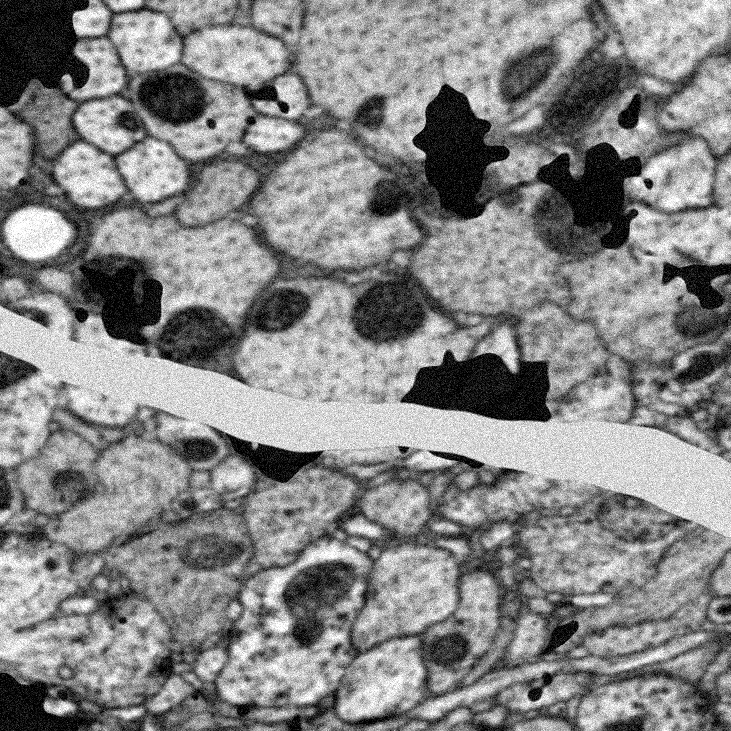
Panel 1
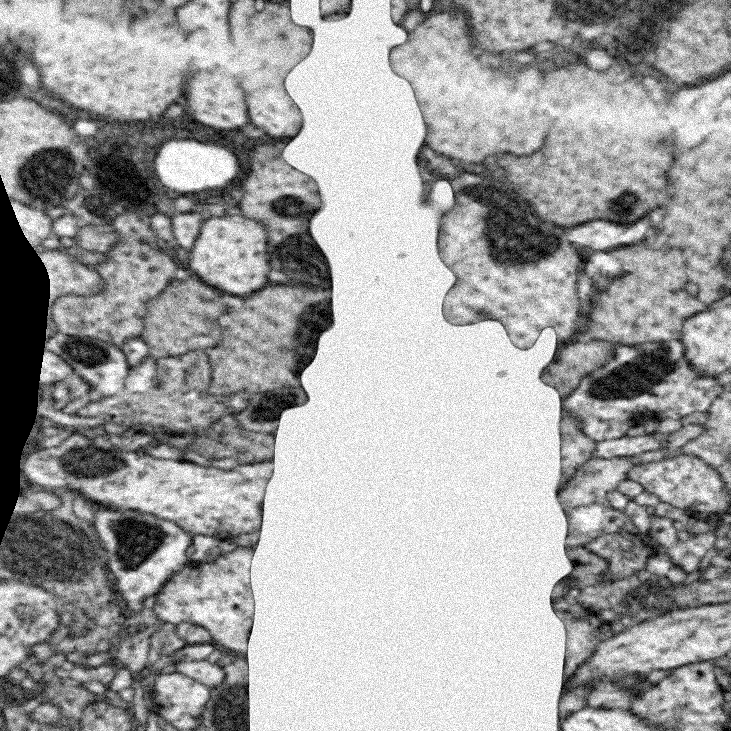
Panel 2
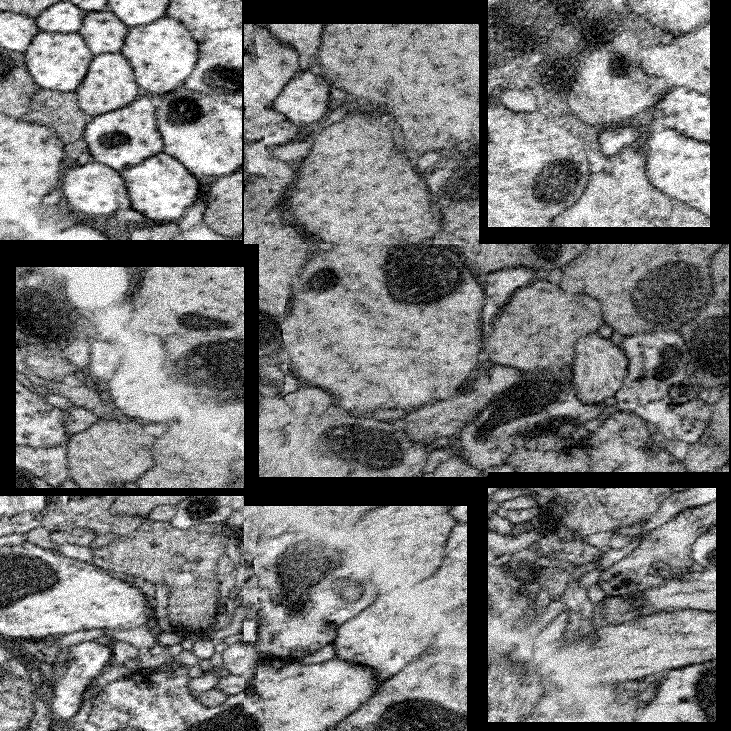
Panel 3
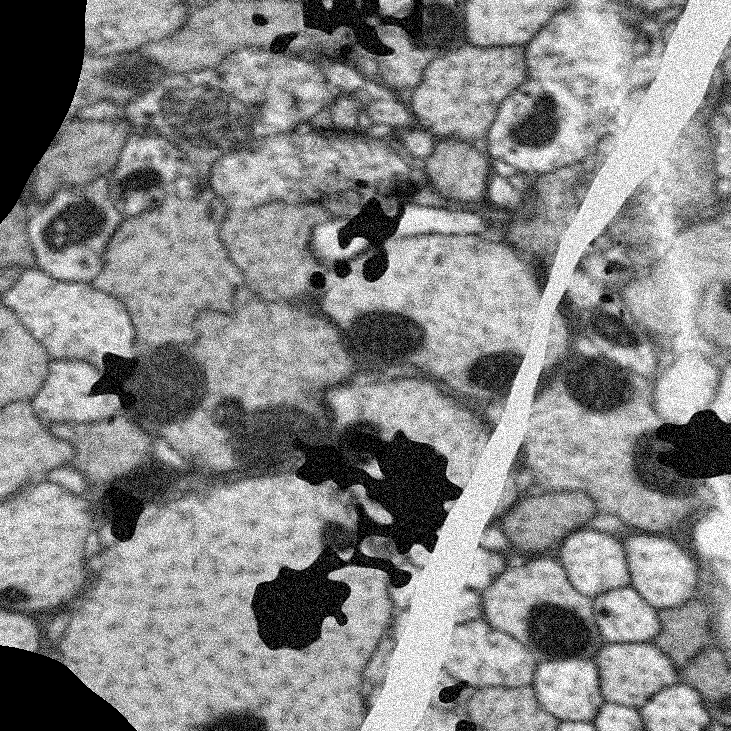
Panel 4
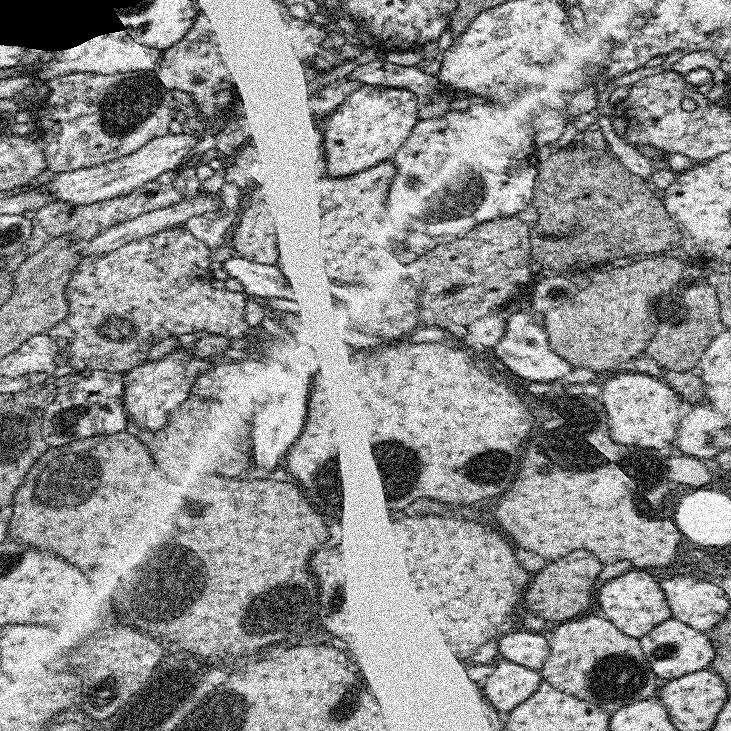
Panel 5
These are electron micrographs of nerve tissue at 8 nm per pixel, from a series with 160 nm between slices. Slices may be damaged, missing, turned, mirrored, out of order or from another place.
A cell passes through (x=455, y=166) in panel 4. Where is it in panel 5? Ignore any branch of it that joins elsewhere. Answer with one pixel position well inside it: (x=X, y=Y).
(x=390, y=308)

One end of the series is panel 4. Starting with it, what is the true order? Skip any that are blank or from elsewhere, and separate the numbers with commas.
4, 1, 5, 3, 2

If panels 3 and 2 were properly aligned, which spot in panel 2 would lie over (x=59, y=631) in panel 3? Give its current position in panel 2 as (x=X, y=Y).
(x=135, y=518)

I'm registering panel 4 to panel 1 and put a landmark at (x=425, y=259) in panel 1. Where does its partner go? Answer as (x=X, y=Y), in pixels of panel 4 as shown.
(x=322, y=378)

